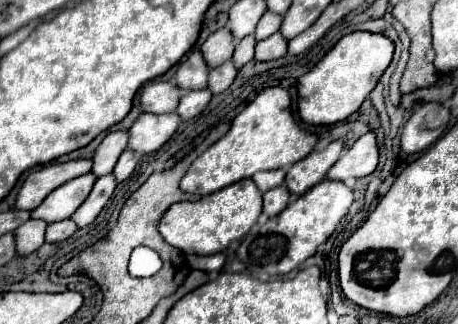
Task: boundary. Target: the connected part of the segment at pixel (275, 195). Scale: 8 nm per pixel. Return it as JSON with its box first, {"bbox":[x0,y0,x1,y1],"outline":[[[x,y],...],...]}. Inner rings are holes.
{"bbox":[263,185,291,217],"outline":[[[283,185],[265,191],[265,193],[263,193],[263,213],[269,215],[269,217],[281,213],[281,211],[287,207],[289,199],[291,199],[291,193],[289,193],[287,187],[283,187]]]}

